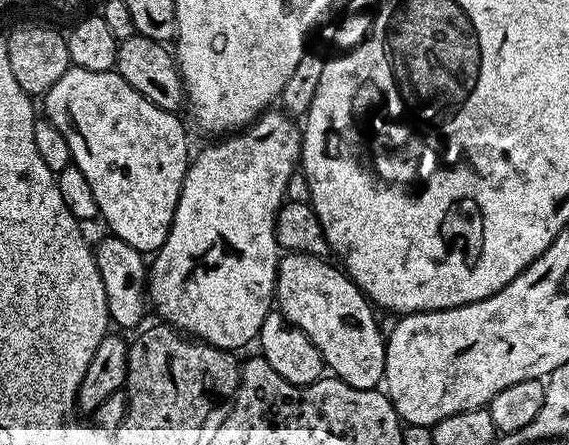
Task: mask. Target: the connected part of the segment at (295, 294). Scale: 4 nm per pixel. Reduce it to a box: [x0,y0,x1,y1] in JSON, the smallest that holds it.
[275,253,387,390]

